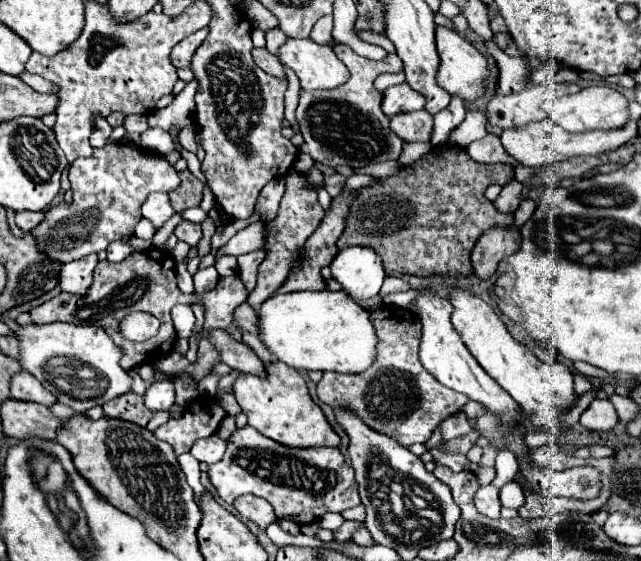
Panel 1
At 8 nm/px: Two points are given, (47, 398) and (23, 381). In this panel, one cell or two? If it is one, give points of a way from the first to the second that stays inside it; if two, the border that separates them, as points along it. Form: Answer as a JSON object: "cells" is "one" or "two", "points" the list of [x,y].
{"cells":"one","points":[[35,390]]}

